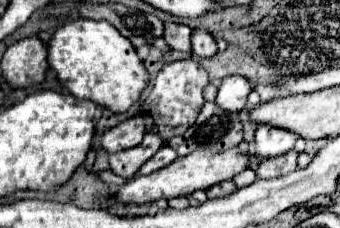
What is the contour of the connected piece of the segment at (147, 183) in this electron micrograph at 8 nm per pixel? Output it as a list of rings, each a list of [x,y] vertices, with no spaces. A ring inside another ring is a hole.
[[[228,149],[228,151],[194,151],[186,157],[176,159],[174,163],[166,165],[166,169],[154,171],[150,175],[138,175],[130,181],[126,181],[124,185],[120,185],[116,199],[120,203],[134,203],[134,205],[142,205],[142,203],[154,203],[158,199],[174,199],[174,197],[186,197],[192,195],[196,189],[208,189],[220,181],[232,179],[236,173],[240,173],[242,169],[248,167],[248,153],[240,153],[240,149]]]

